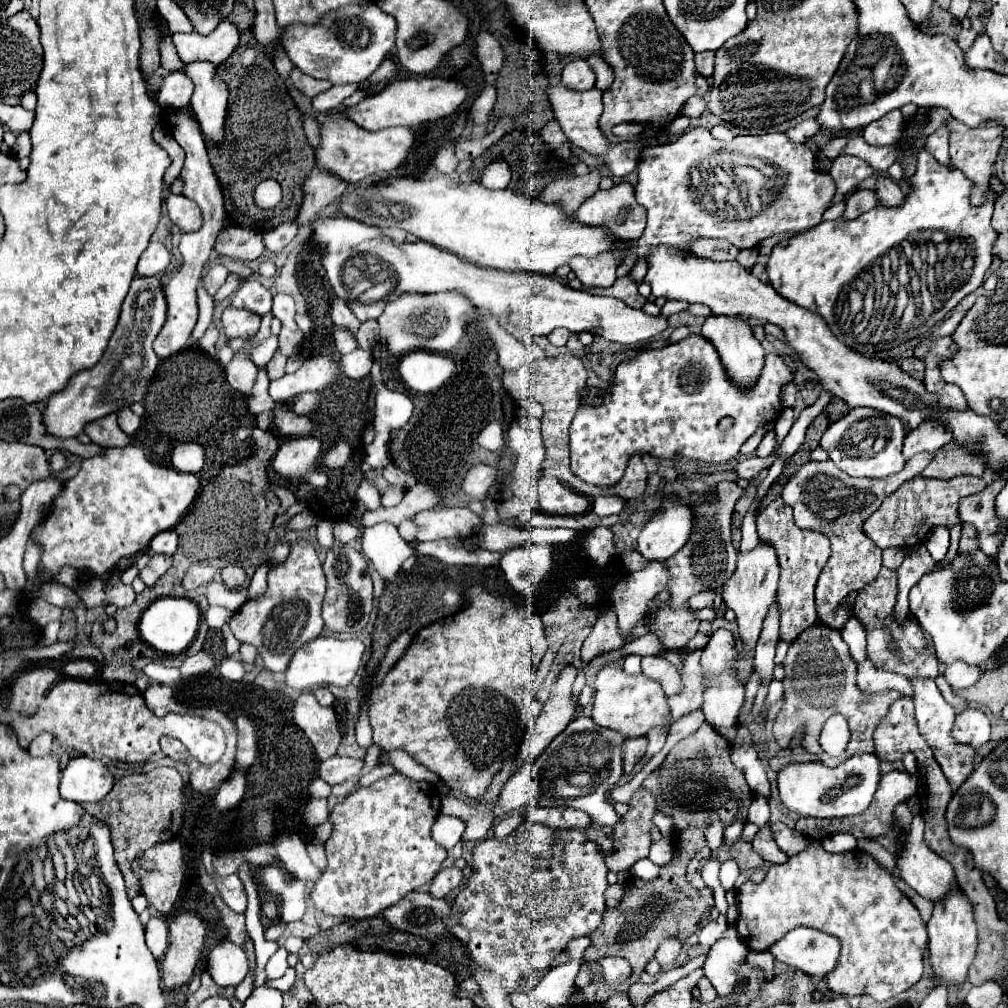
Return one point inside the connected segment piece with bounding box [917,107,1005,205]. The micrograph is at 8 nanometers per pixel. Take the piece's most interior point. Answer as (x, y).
(973, 151)

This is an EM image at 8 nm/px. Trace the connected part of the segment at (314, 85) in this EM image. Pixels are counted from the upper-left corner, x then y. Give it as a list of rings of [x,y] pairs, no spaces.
[[[293,67],[293,69],[291,69],[289,79],[293,81],[293,85],[295,85],[295,87],[305,95],[305,97],[315,97],[315,95],[319,95],[321,91],[331,89],[331,83],[329,83],[329,81],[313,79],[313,77],[309,77],[309,75],[301,73],[297,67]]]

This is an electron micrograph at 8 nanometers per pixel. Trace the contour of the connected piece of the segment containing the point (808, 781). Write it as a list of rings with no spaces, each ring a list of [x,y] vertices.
[[[859,753],[839,767],[825,767],[819,761],[791,763],[779,771],[777,785],[781,801],[803,817],[851,817],[859,815],[871,803],[879,783],[879,759],[875,753]]]

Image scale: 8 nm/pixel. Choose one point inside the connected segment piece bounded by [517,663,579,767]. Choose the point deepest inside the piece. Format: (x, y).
(559, 710)

